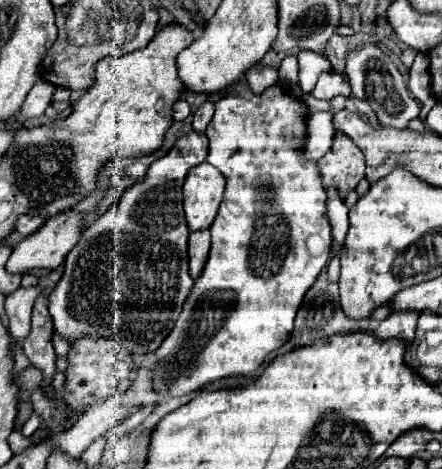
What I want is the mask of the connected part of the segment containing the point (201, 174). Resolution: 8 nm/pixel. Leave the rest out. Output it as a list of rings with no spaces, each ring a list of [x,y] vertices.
[[[206,162],[192,168],[184,182],[184,214],[190,232],[206,230],[216,218],[226,180]]]

